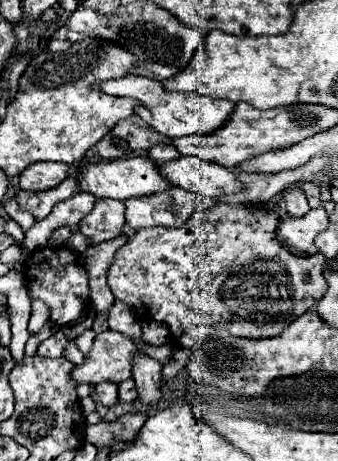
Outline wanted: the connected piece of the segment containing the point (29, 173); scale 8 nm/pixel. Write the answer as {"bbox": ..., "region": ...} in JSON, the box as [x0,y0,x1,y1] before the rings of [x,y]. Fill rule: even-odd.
{"bbox":[19,161,69,191],"region":[[[39,161],[29,165],[19,177],[19,187],[25,191],[45,191],[59,185],[67,177],[69,165],[61,165],[57,161]]]}

